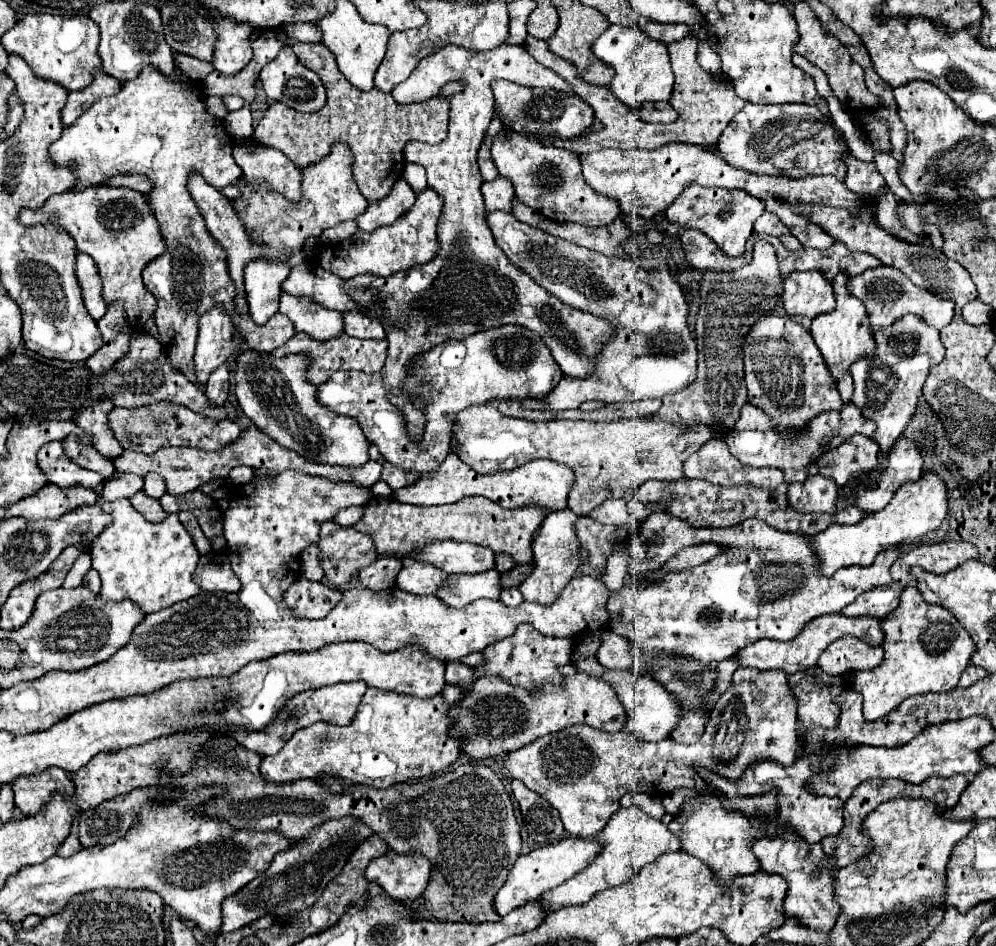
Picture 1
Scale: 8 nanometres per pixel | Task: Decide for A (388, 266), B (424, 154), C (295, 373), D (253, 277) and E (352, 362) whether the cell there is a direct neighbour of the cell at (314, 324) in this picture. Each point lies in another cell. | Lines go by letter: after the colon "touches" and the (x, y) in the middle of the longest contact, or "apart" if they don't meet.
A: apart
B: touches (313, 301)
C: apart
D: touches (278, 301)
E: touches (319, 340)

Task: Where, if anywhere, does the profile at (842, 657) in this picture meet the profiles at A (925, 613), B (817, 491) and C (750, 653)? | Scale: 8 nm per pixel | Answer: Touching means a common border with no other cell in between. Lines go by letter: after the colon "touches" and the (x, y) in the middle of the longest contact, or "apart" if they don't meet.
A: touches (877, 664)
B: apart
C: touches (844, 635)

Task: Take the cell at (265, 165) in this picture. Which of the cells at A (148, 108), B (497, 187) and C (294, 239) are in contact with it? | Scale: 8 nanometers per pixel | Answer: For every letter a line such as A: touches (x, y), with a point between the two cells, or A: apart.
A: touches (235, 160)
B: apart
C: touches (283, 194)

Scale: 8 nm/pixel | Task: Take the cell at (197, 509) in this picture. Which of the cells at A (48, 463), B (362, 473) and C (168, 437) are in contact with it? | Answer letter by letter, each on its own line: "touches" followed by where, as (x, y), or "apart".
A: apart
B: touches (181, 494)
C: apart

